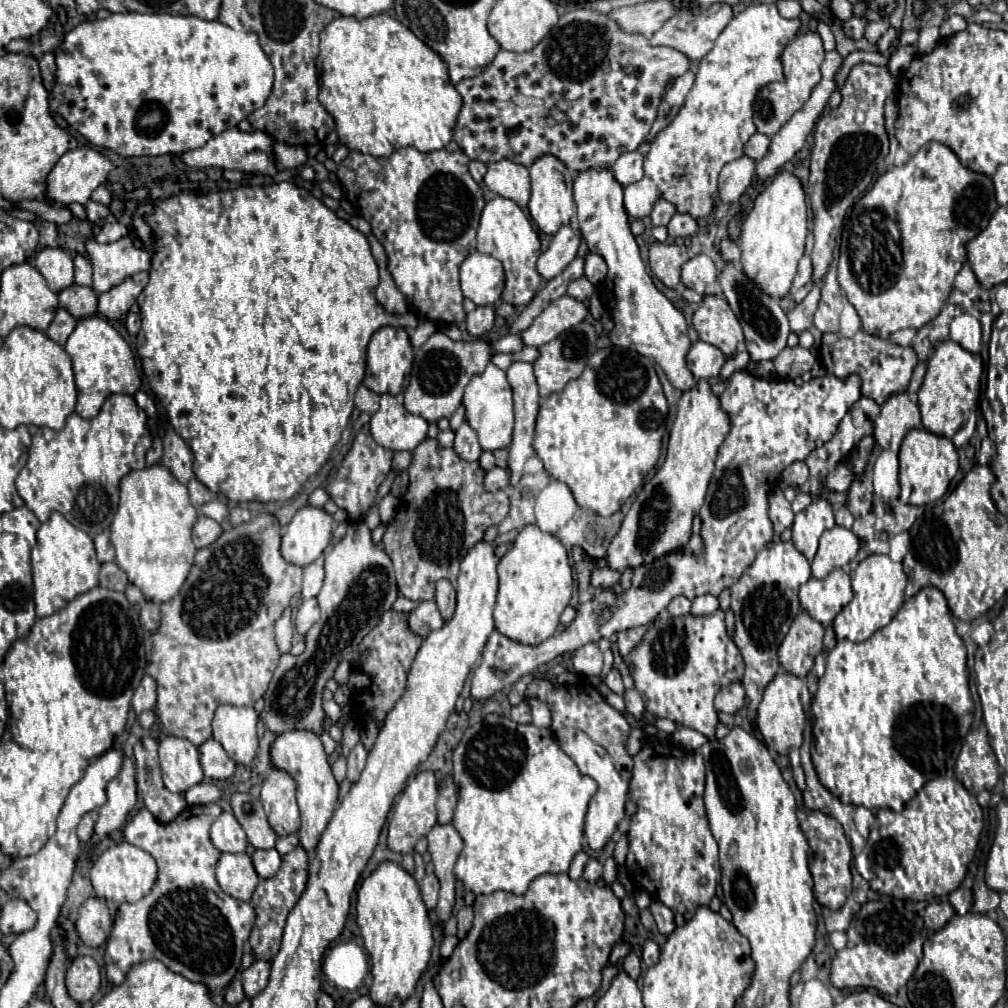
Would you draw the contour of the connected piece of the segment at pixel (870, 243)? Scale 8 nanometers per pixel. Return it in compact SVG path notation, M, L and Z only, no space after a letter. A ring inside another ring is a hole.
M929 142L907 164L893 166L883 176L879 176L877 182L873 184L873 188L853 206L851 220L847 220L847 226L843 228L843 242L841 242L841 256L839 256L839 270L837 270L837 278L839 278L839 284L841 284L843 292L847 294L849 302L855 306L857 314L861 316L863 332L875 334L875 336L881 336L881 338L889 338L897 330L903 330L903 328L915 328L915 330L919 330L921 326L925 326L927 322L931 322L941 312L941 308L943 308L949 292L953 290L955 274L961 270L961 266L967 260L967 256L965 256L965 244L971 238L975 238L981 230L985 230L985 226L987 226L989 218L993 216L993 212L997 210L997 206L999 204L995 200L995 188L993 188L991 178L985 176L985 174L977 174L977 172L965 168L959 162L959 158L955 156L955 152L951 148L947 148L945 144L941 144L941 142Z

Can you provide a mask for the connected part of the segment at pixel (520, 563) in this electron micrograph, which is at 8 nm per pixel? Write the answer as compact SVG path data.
M527 524L519 530L513 546L499 560L497 574L497 630L515 642L531 646L547 640L557 630L559 616L569 606L573 592L573 572L563 542L557 536L539 530L535 524Z

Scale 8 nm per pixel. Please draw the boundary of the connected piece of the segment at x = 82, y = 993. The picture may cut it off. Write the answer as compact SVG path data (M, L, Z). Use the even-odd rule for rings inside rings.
M77 956L73 958L67 978L65 978L67 990L71 998L75 998L79 1004L91 1000L101 984L101 970L97 962L91 956Z

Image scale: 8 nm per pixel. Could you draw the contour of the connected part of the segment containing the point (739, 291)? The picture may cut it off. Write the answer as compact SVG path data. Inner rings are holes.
M725 262L719 284L723 290L725 300L729 302L731 310L735 312L737 320L741 322L743 334L745 334L745 346L753 362L763 362L763 360L773 360L785 346L787 346L787 336L789 336L789 322L787 314L779 306L779 302L767 294L763 294L745 274L743 270L735 268L731 262Z

